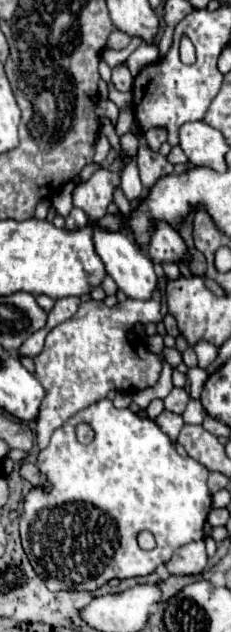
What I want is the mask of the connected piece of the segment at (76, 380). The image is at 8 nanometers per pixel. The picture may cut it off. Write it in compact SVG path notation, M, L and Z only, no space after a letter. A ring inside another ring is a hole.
M156 287L152 297L146 299L146 301L126 299L122 303L116 303L114 307L106 307L102 301L90 299L86 303L80 303L74 317L70 317L68 321L56 325L46 335L46 343L44 343L42 353L34 357L34 377L40 381L40 385L46 391L46 395L42 399L42 405L40 405L40 413L36 417L36 443L38 443L40 449L44 449L50 443L50 437L52 437L54 429L58 429L68 417L72 417L76 411L104 399L108 391L136 393L136 391L146 389L146 387L151 387L156 383L164 361L169 362L173 368L183 362L181 353L176 348L165 347L161 354L154 354L148 349L144 349L145 344L134 335L134 323L136 321L142 321L142 323L158 321L160 305L162 305L160 287Z

